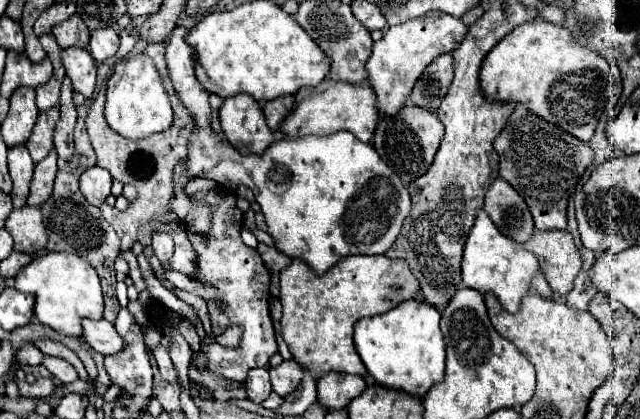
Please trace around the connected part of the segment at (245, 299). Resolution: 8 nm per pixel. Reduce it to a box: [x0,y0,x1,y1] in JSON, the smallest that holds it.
[186,189,278,383]

